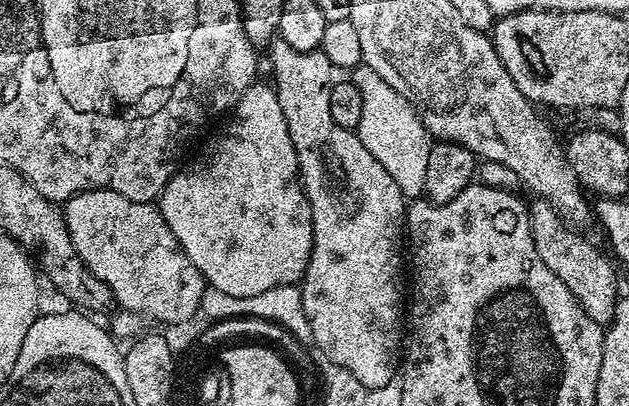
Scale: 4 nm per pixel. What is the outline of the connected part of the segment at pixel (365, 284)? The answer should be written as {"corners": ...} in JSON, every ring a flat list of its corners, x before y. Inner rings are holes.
{"corners":[[279,38,273,39,270,51,272,51,272,72,276,75,274,87,278,94,278,102,282,106,282,114,286,114,286,126,290,126,290,142,294,142,294,150,300,163,300,179,304,191,308,193,308,205,312,211,312,253,302,283,299,285,302,306,305,308,306,318,309,319,313,331,312,344,320,347,321,354,325,356,323,359,327,363,337,364,350,370,350,374,354,374,354,378,358,378,362,386,366,386,369,390,376,388,383,390,386,382,396,380,398,376,398,353,402,348,402,321,406,316,406,272,404,276,406,260,405,257,404,260,400,257,400,243,403,245,406,240,406,197,402,194,402,190,398,190,398,182,394,182,394,178,386,174,382,162,378,162,378,158,374,158,374,154,370,154,370,150,362,146,360,137,355,131,338,126,338,122,334,122,334,114,330,114,330,98,334,83,334,69,330,58,326,58,326,54,322,54,319,50,315,52,294,50,294,46,286,46,286,42,282,42]]}

